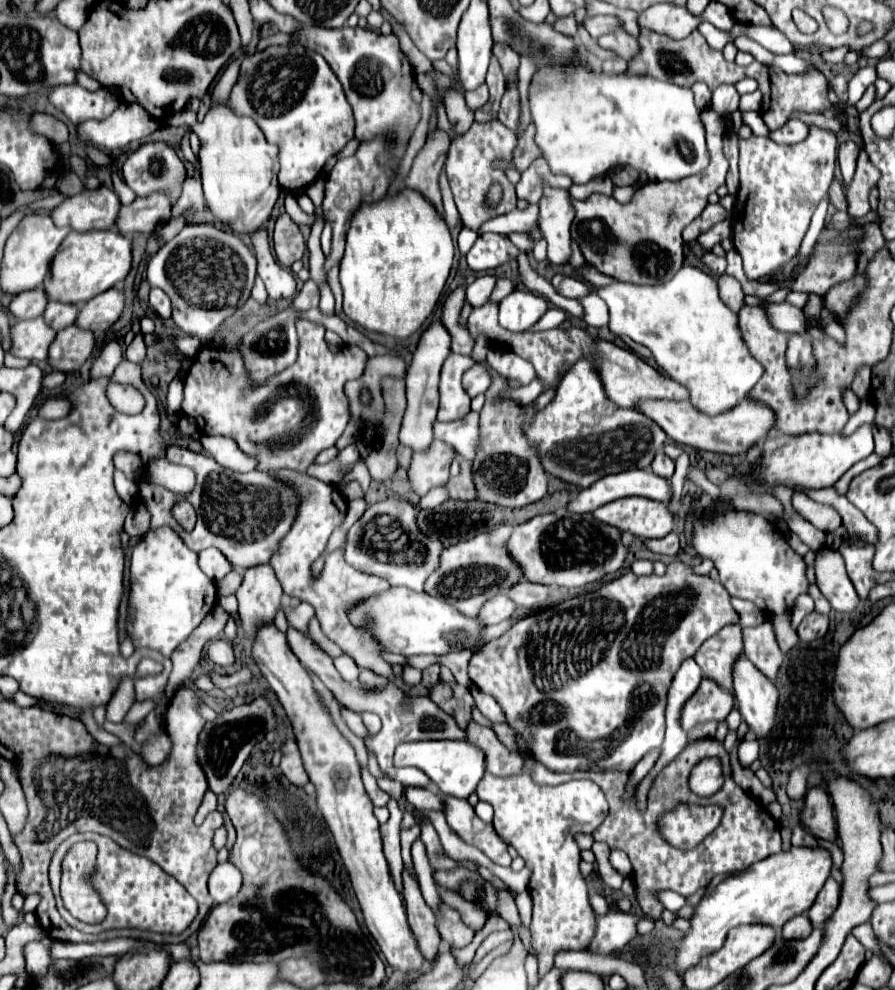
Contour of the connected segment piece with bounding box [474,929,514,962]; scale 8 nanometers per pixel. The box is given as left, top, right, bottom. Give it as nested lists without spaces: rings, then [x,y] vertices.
[[[510,929],[491,933],[490,936],[482,942],[482,946],[478,948],[478,952],[476,952],[476,958],[474,958],[474,960],[476,960],[476,962],[478,962],[478,960],[482,960],[482,956],[486,956],[490,950],[494,950],[496,946],[500,946],[500,944],[513,939],[514,935]]]

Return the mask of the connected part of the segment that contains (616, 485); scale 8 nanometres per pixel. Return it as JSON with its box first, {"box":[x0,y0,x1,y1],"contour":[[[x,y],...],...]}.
{"box":[568,468,672,514],"contour":[[[632,468],[626,472],[610,474],[596,480],[592,486],[584,488],[568,504],[568,510],[576,514],[594,512],[602,504],[608,504],[612,500],[626,498],[626,496],[644,496],[660,502],[670,502],[672,488],[666,478],[654,474],[650,468]]]}

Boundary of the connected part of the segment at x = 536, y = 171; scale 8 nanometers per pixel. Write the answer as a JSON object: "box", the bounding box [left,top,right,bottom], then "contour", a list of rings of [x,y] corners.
{"box":[516,158,570,204],"contour":[[[536,158],[536,164],[530,164],[528,172],[522,174],[520,182],[516,184],[516,192],[518,198],[526,200],[528,204],[536,204],[540,200],[540,176],[544,176],[544,180],[548,180],[550,184],[560,184],[560,188],[570,188],[570,180],[560,176],[552,176],[552,172],[548,172],[548,166],[544,164],[544,158]]]}

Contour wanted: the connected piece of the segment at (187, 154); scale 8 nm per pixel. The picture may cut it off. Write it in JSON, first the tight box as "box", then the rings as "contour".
{"box":[180,128,199,170],"contour":[[[189,128],[187,134],[183,137],[182,142],[180,144],[180,152],[182,157],[191,162],[194,168],[197,170],[199,167],[198,159],[193,153],[190,143],[189,143],[189,134],[192,132],[192,130]]]}

